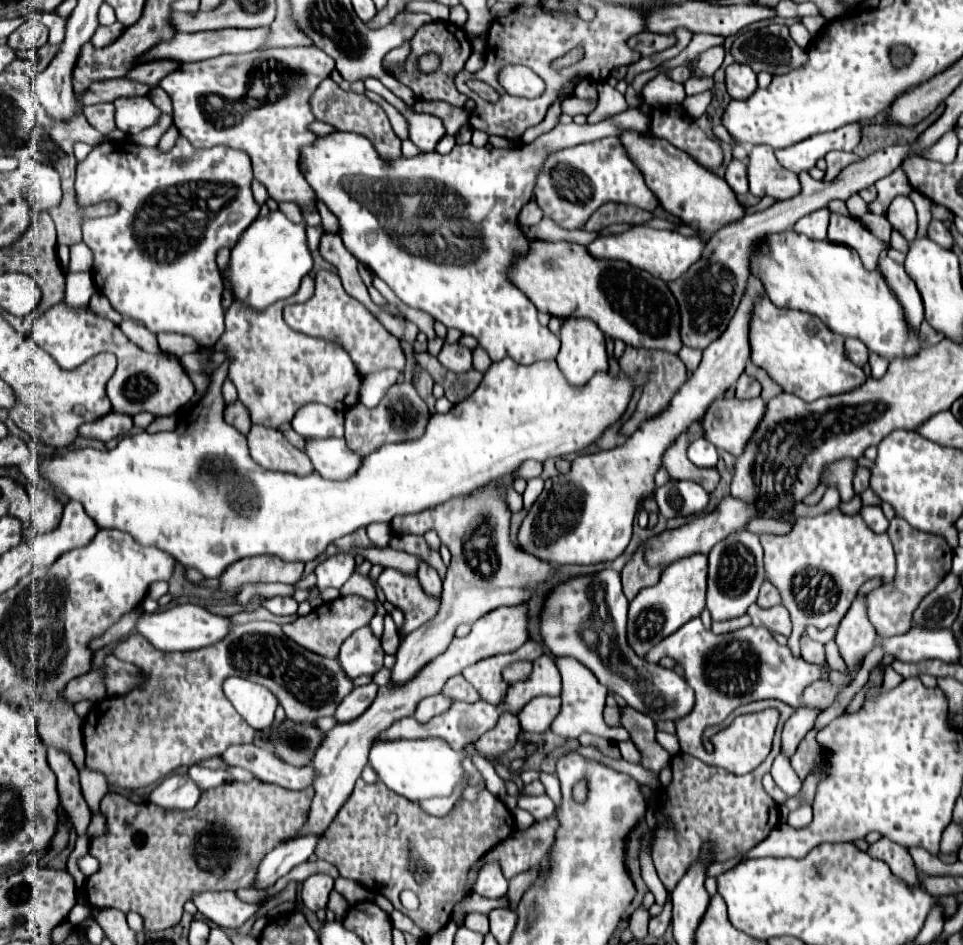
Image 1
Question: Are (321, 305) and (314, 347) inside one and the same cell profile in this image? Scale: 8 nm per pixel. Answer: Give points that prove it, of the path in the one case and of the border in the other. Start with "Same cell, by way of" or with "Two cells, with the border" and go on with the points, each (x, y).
Two cells, with the border (283, 316), (285, 322), (293, 330), (307, 334), (307, 336), (322, 338), (327, 342), (335, 343), (344, 348), (360, 373)

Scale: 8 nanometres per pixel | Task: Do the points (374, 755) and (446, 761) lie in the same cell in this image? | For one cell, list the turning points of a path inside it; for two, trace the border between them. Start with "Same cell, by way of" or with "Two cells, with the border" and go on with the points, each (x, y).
Same cell, by way of (410, 758)

